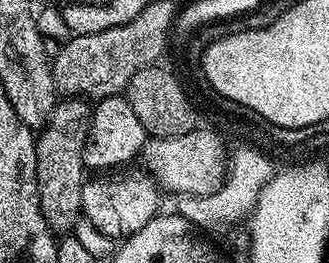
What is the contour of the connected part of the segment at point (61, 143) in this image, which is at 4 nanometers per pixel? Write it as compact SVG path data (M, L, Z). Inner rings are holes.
M62 99L55 105L48 123L37 134L36 183L40 195L40 211L51 233L70 235L83 220L82 192L88 180L84 147L90 130L92 105L86 99Z

